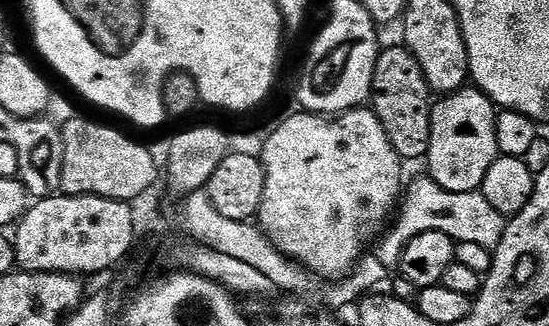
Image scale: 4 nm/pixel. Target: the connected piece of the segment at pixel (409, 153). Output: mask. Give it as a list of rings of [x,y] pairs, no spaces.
[[[385,47],[376,59],[370,108],[376,113],[378,122],[382,122],[382,130],[386,130],[386,138],[390,138],[390,146],[394,146],[401,161],[423,161],[430,150],[430,122],[434,96],[422,74],[422,66],[418,66],[414,54],[408,51],[407,47],[399,47]]]

